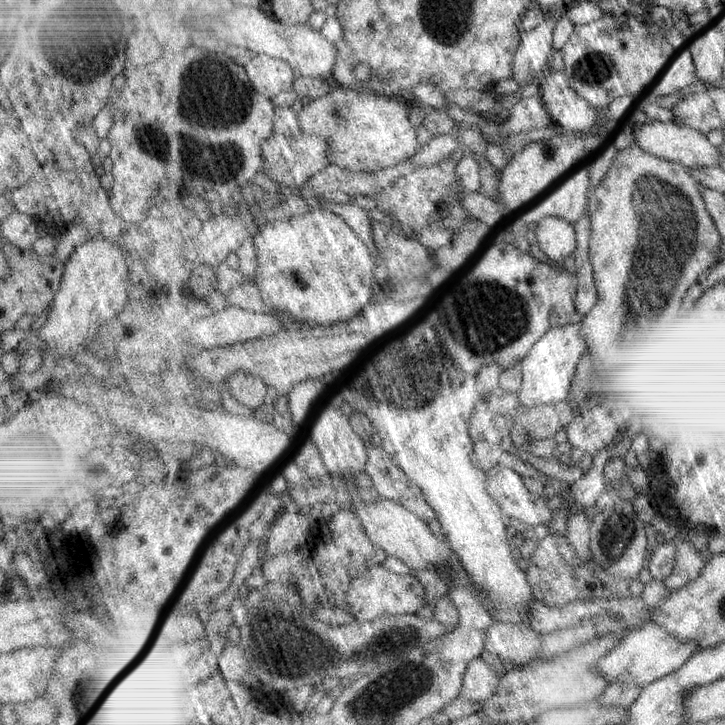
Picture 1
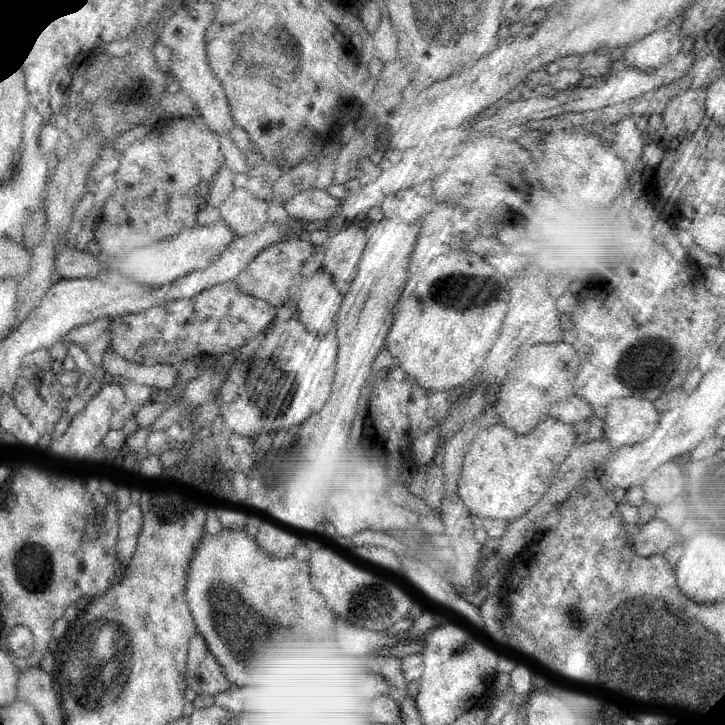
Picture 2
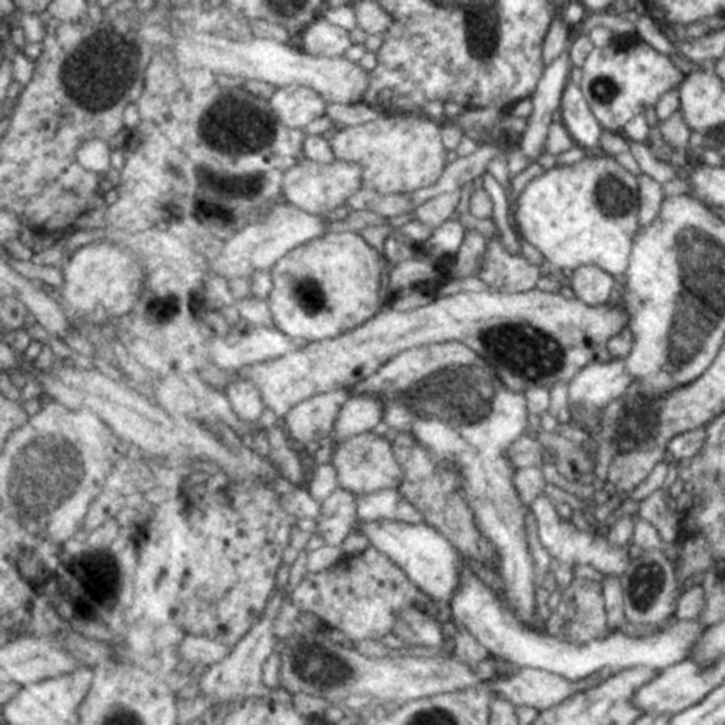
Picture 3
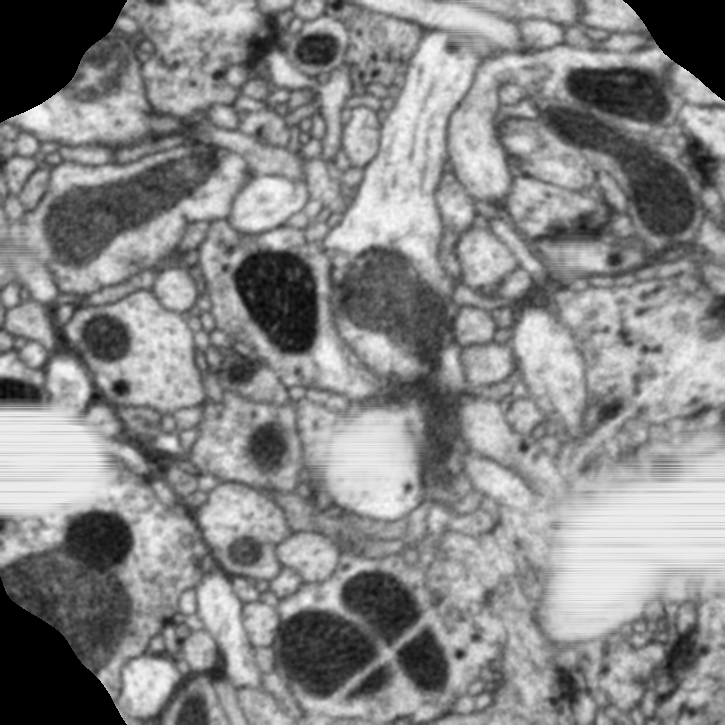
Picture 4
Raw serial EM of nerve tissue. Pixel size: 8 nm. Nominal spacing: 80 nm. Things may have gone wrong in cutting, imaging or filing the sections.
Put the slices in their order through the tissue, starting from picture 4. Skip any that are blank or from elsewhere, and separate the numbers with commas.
4, 1, 3, 2

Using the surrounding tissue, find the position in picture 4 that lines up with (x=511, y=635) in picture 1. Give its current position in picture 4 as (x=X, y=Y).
(x=467, y=43)

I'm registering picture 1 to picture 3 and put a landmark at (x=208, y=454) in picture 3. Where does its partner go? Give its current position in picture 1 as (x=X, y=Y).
(x=211, y=436)

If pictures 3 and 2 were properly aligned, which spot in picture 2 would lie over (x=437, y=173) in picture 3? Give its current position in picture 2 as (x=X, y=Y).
(x=468, y=496)

